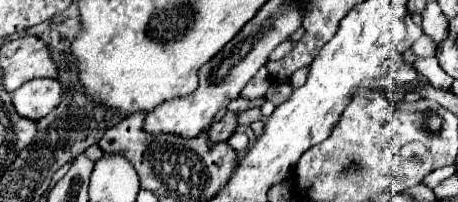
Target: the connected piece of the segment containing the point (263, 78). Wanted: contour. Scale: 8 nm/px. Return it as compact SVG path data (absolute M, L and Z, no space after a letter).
M261 67L257 71L257 75L243 87L241 91L241 97L247 97L247 99L257 99L257 97L263 97L265 91L269 87L269 73L265 67Z

